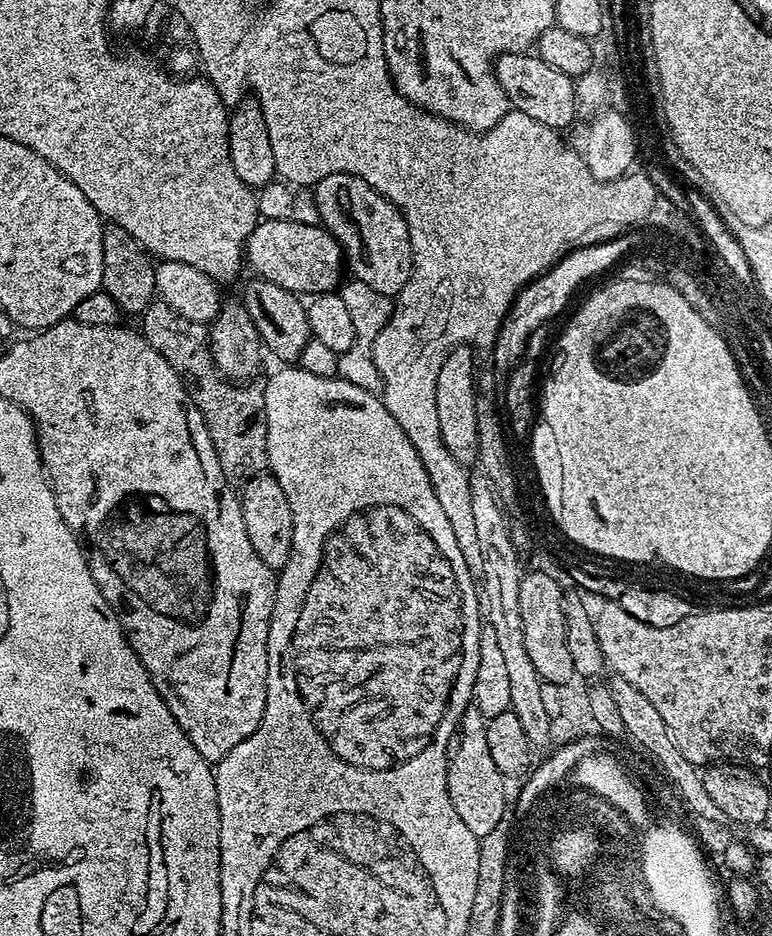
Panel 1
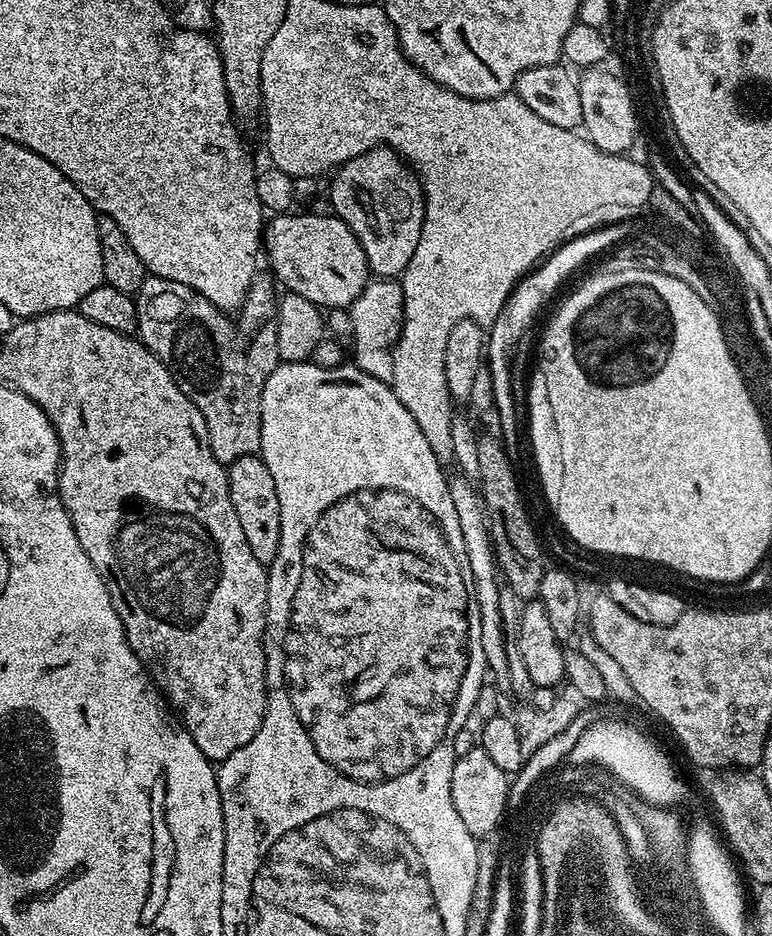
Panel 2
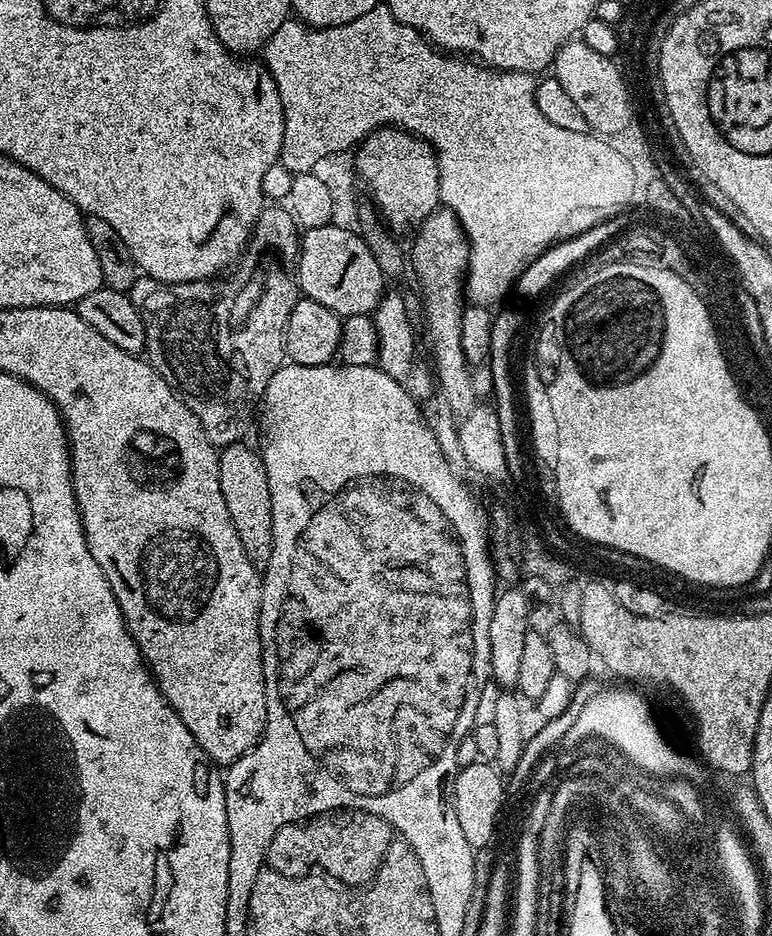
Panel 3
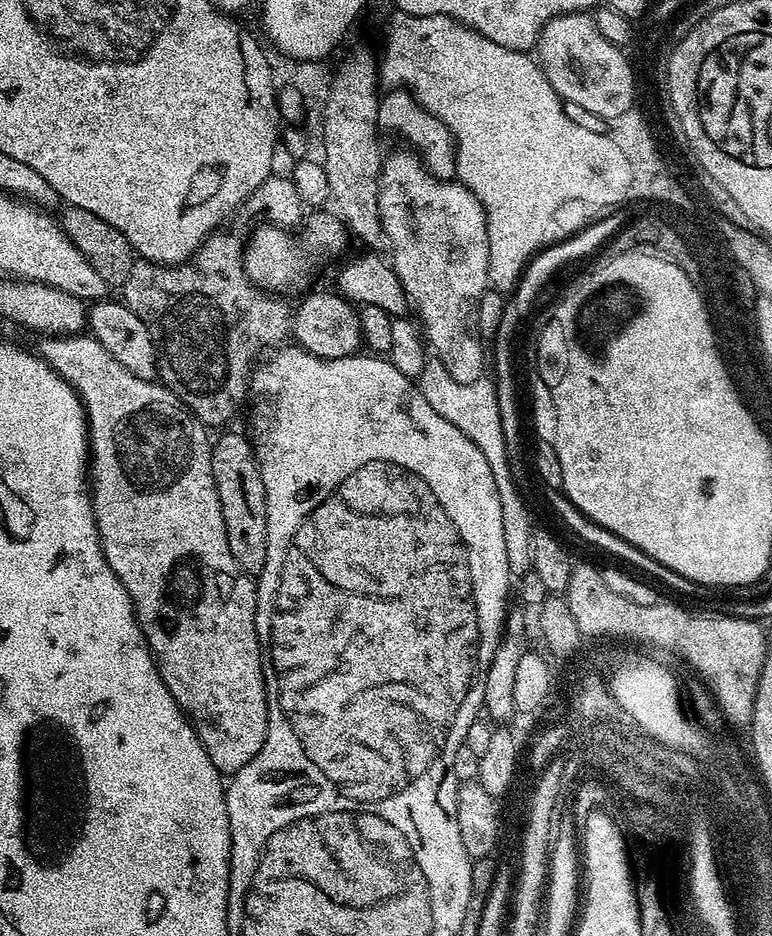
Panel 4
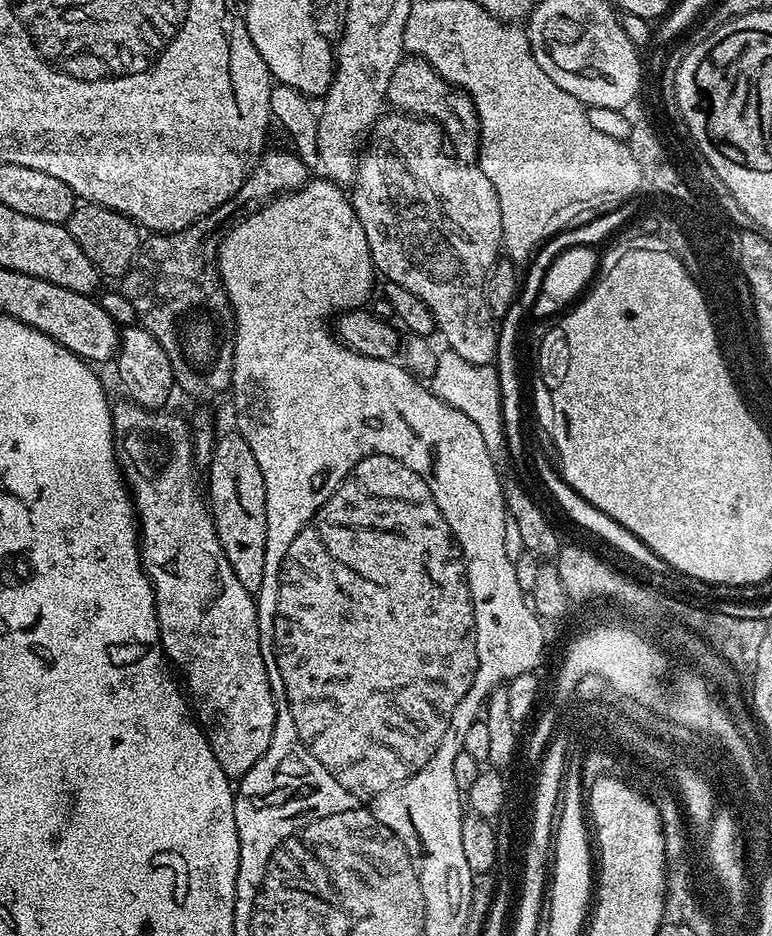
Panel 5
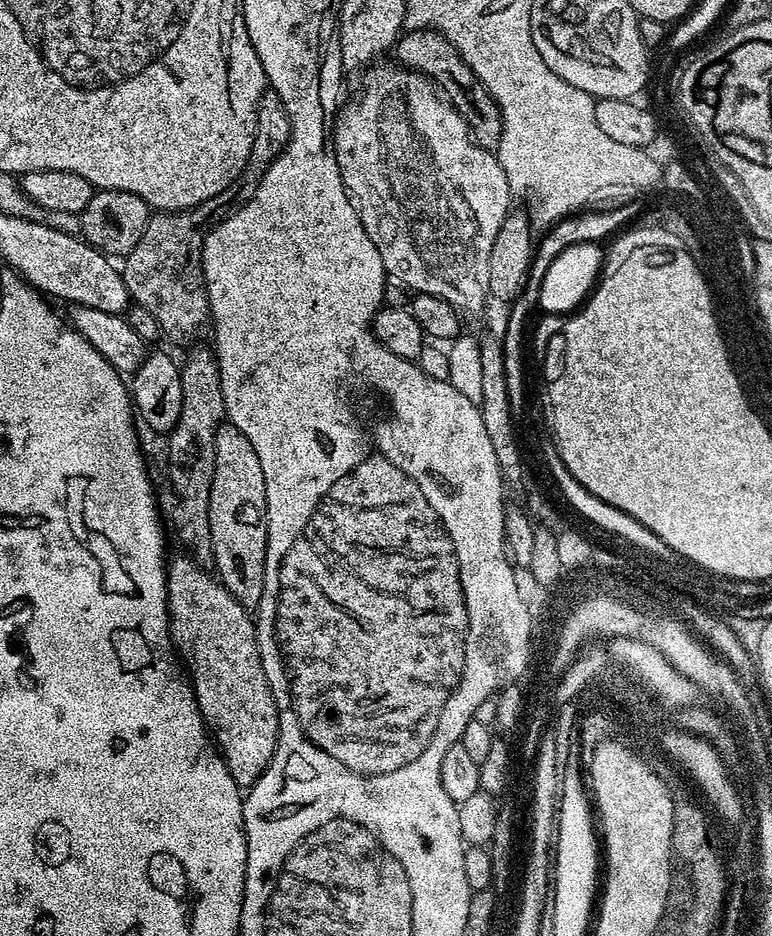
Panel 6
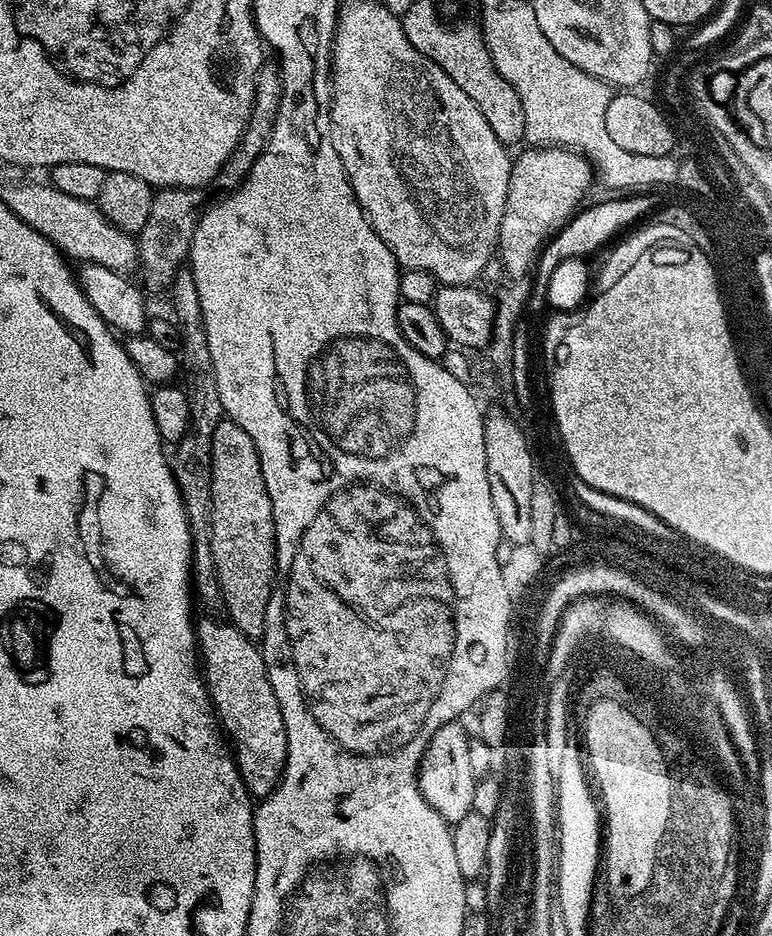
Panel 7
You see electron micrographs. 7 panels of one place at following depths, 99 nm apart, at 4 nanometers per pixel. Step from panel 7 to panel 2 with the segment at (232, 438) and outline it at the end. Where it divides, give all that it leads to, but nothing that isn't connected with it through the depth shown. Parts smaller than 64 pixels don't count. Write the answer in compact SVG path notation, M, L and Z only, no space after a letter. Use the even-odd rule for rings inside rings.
M259 455L238 458L227 465L226 471L230 502L234 502L234 514L238 514L242 534L246 534L250 554L254 554L260 564L270 566L278 554L282 538L282 514L278 506L278 490L274 490L274 478L270 478L270 470L266 470Z

